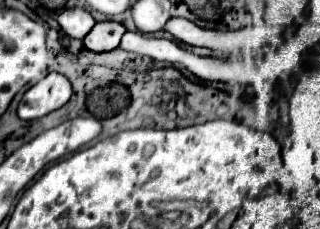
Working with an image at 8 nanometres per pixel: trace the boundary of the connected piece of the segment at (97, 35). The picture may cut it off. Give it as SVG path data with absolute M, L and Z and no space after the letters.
M98 22L84 38L84 46L92 52L110 52L118 48L126 28L118 22Z

